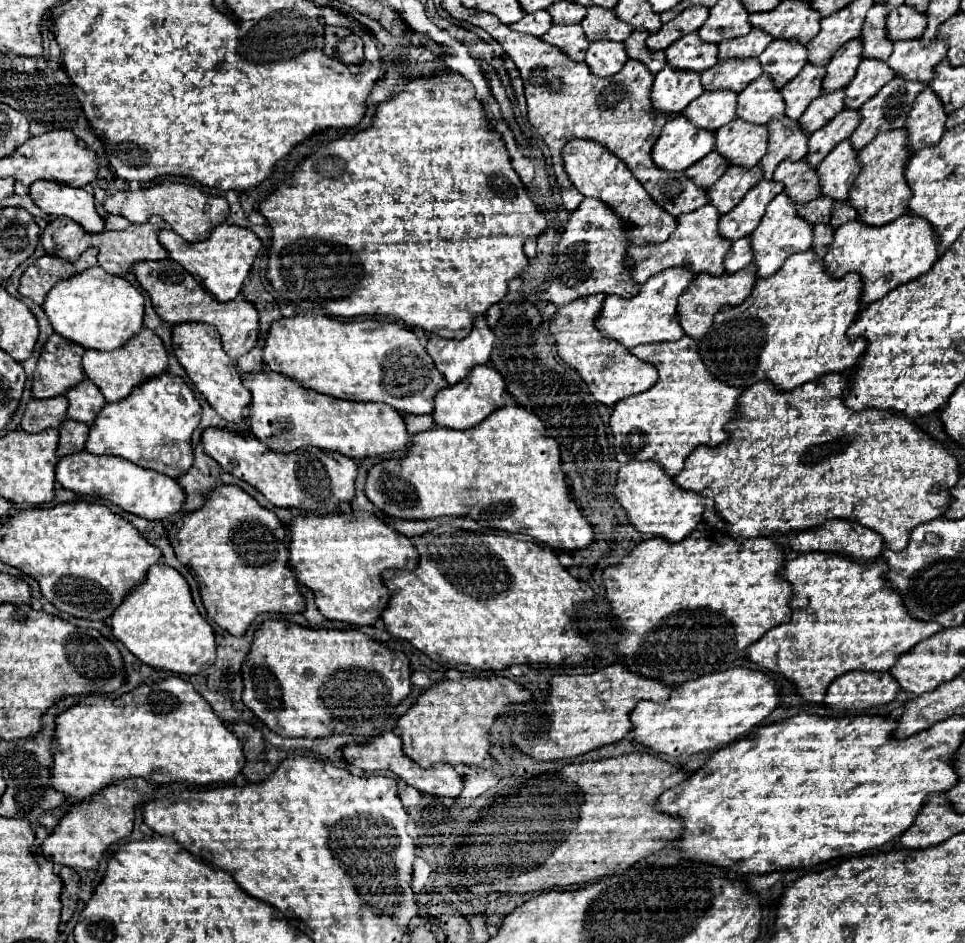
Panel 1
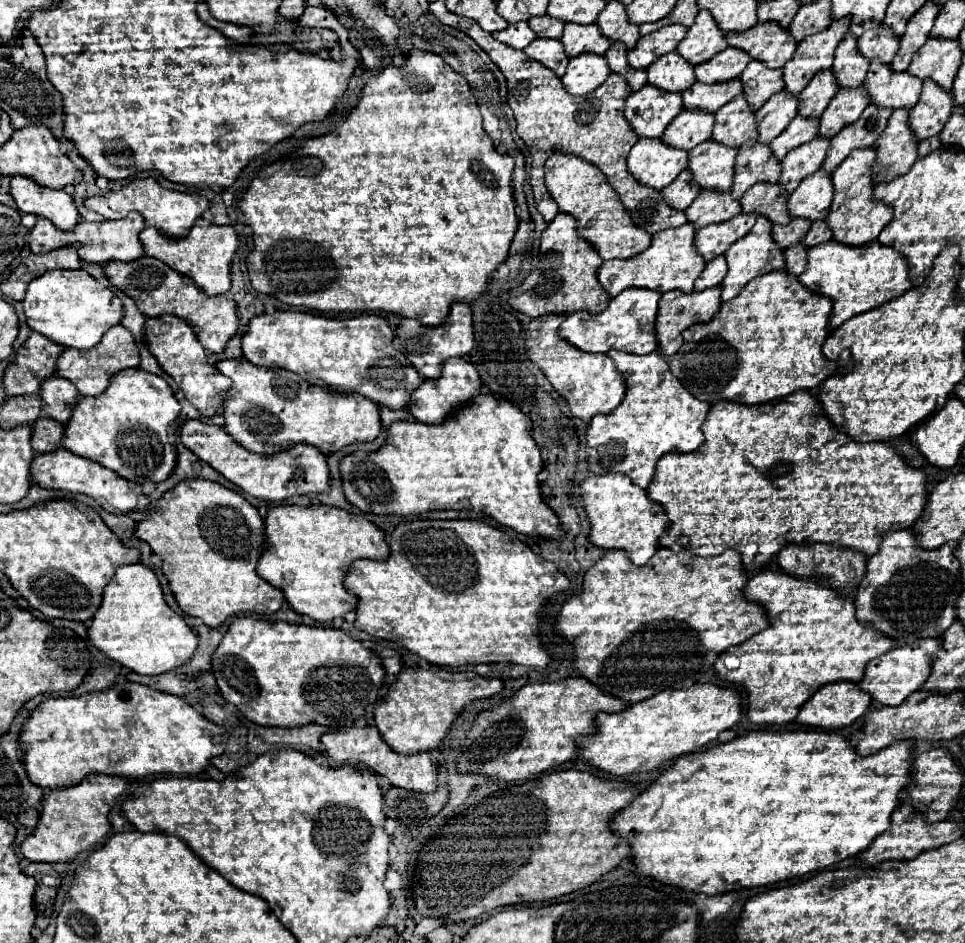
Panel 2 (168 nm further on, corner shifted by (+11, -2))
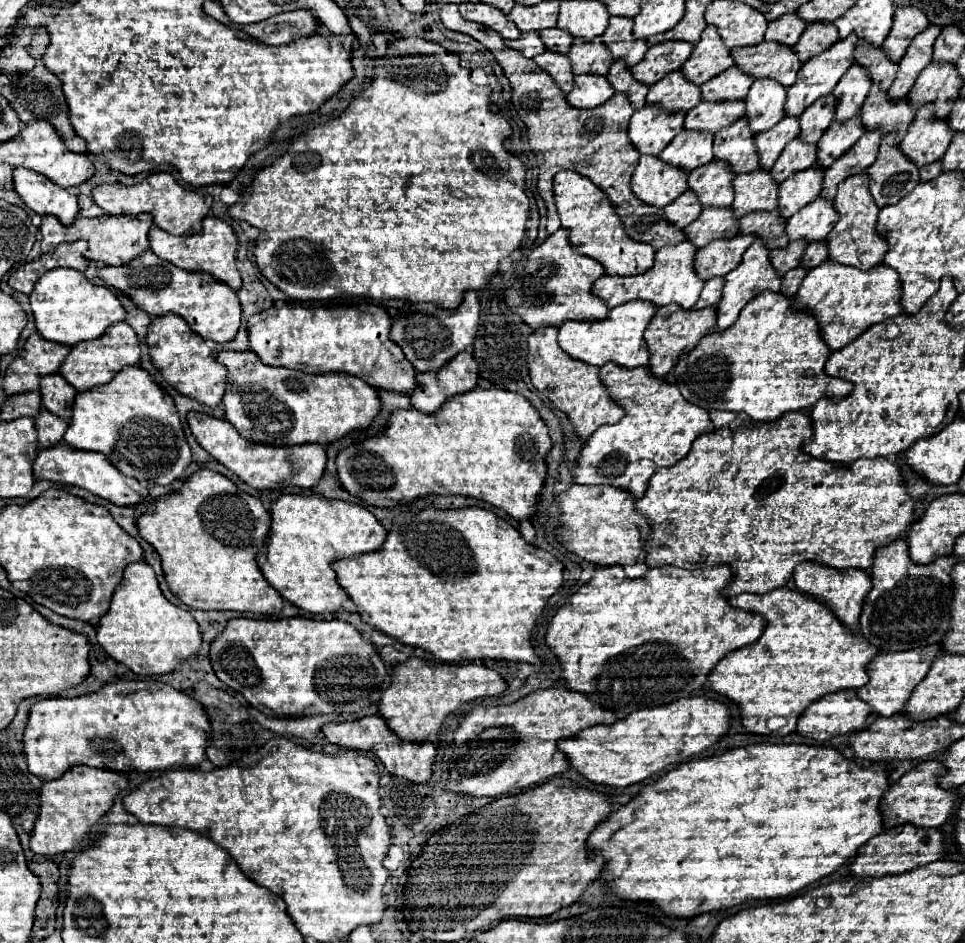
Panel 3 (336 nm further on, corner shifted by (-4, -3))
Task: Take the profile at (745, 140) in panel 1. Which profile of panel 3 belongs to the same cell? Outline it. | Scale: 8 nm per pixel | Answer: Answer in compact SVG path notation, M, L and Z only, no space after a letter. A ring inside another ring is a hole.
M713 159L689 173L689 189L693 189L703 207L731 207L735 173L725 161Z

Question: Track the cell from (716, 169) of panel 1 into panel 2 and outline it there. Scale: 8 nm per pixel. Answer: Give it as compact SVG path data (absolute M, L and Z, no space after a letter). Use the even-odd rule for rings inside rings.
M684 170L676 182L672 182L672 186L666 186L662 190L662 198L666 204L674 206L674 210L684 210L700 192L700 188L692 182L692 176L688 174L690 170Z

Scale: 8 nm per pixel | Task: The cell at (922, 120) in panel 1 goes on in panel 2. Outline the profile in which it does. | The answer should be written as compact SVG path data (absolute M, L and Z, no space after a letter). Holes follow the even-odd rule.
M894 110L886 130L874 142L876 162L872 164L874 182L892 182L892 178L908 172L916 162L918 144L908 126L910 110Z

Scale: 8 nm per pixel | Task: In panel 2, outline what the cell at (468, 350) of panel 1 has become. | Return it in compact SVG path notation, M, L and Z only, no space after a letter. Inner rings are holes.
M452 304L450 314L440 326L424 326L422 322L402 318L394 330L394 346L400 350L412 366L424 376L424 378L440 378L440 370L444 360L454 356L466 356L474 348L474 334L472 334L472 310L468 304Z

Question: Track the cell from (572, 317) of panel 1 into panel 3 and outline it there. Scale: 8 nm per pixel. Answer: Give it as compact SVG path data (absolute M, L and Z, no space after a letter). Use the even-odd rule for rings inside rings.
M541 327L533 331L527 339L527 363L531 371L533 385L553 401L553 405L569 415L575 425L575 433L581 439L587 439L599 425L617 423L625 409L611 399L605 383L599 377L599 367L591 367L583 361L567 357L567 353L557 343L557 327Z

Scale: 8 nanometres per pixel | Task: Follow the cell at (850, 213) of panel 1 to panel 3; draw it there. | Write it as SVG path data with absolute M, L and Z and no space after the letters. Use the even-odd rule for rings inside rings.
M813 241L807 247L801 265L805 265L807 269L813 269L813 267L817 267L817 263L823 263L827 257L829 257L829 245L827 245L827 241Z

